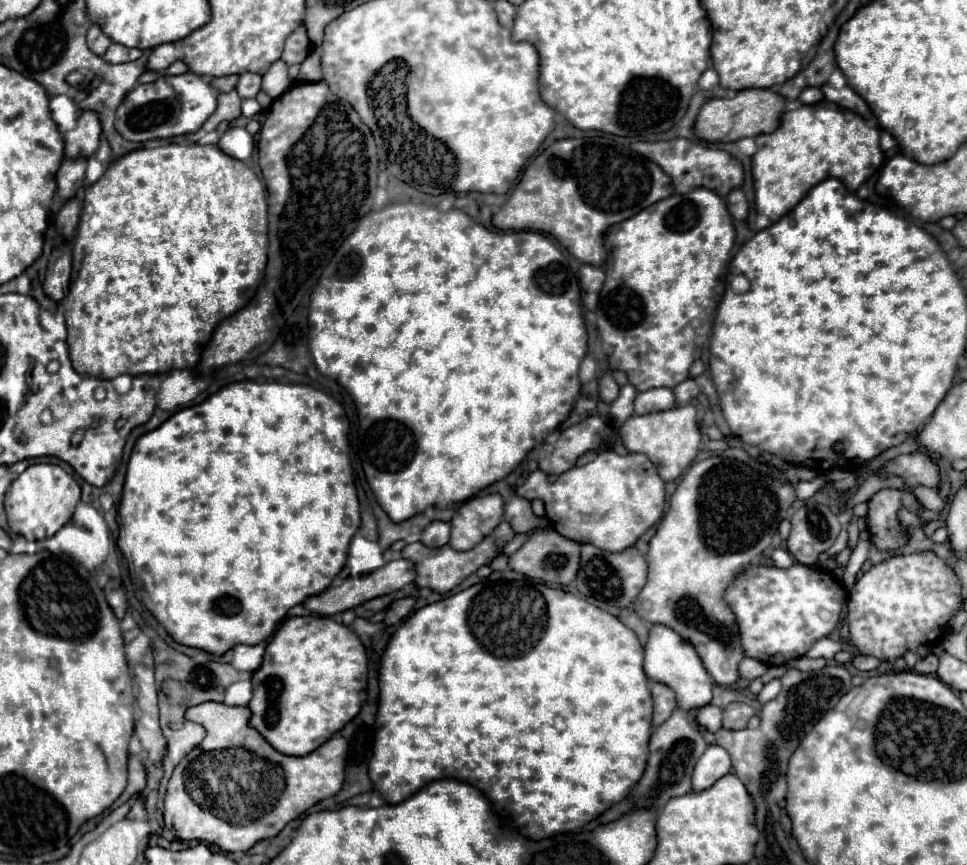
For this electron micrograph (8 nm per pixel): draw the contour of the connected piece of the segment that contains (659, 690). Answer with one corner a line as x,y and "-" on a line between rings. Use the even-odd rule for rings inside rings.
649,682
649,688
651,688
651,694
653,694
653,702
655,702
653,728
657,728
657,726
661,726
671,716
671,712
677,708
677,702
675,702
673,690
667,688
665,684

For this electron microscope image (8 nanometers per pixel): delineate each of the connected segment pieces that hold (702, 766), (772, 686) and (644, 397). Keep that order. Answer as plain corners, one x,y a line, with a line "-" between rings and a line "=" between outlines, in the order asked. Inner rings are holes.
711,744
705,754
699,758
695,770
693,770
693,776
691,776
691,790
693,792
703,792
707,790
709,786
713,786
721,776
729,774
731,772
731,758
729,754
717,746
717,744
=
773,678
771,682
767,682
767,684
763,686
763,690
759,692
757,700
759,700
761,704
767,704
767,702
773,700
779,692
781,692
781,680
779,680
779,678
=
655,388
655,390
640,392
634,402
634,409
638,415
671,410
675,406
677,406
677,400
671,388

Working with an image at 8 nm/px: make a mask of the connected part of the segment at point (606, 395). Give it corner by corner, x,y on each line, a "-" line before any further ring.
605,372
605,374
601,376
601,380
599,380
599,398
601,398
603,402
611,404
611,402
617,398
617,394
619,394
619,384
615,382
613,374

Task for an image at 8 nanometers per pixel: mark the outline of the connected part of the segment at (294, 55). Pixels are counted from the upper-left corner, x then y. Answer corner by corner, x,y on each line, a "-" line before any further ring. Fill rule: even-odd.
299,24
299,28
287,38
281,60
287,62
289,66
301,64
309,56
309,52
311,52
311,40
307,36
307,28
305,28
305,24

